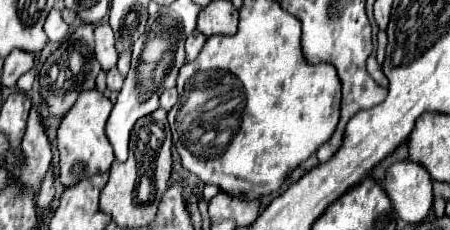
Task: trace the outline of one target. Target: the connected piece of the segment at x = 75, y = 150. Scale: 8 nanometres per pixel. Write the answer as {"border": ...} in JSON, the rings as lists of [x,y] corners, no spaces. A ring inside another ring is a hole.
{"border":[[[99,90],[83,92],[77,104],[65,114],[57,130],[57,150],[59,150],[59,180],[63,186],[73,186],[93,174],[109,172],[114,162],[114,154],[105,134],[105,125],[113,110],[113,102],[105,98]]]}

